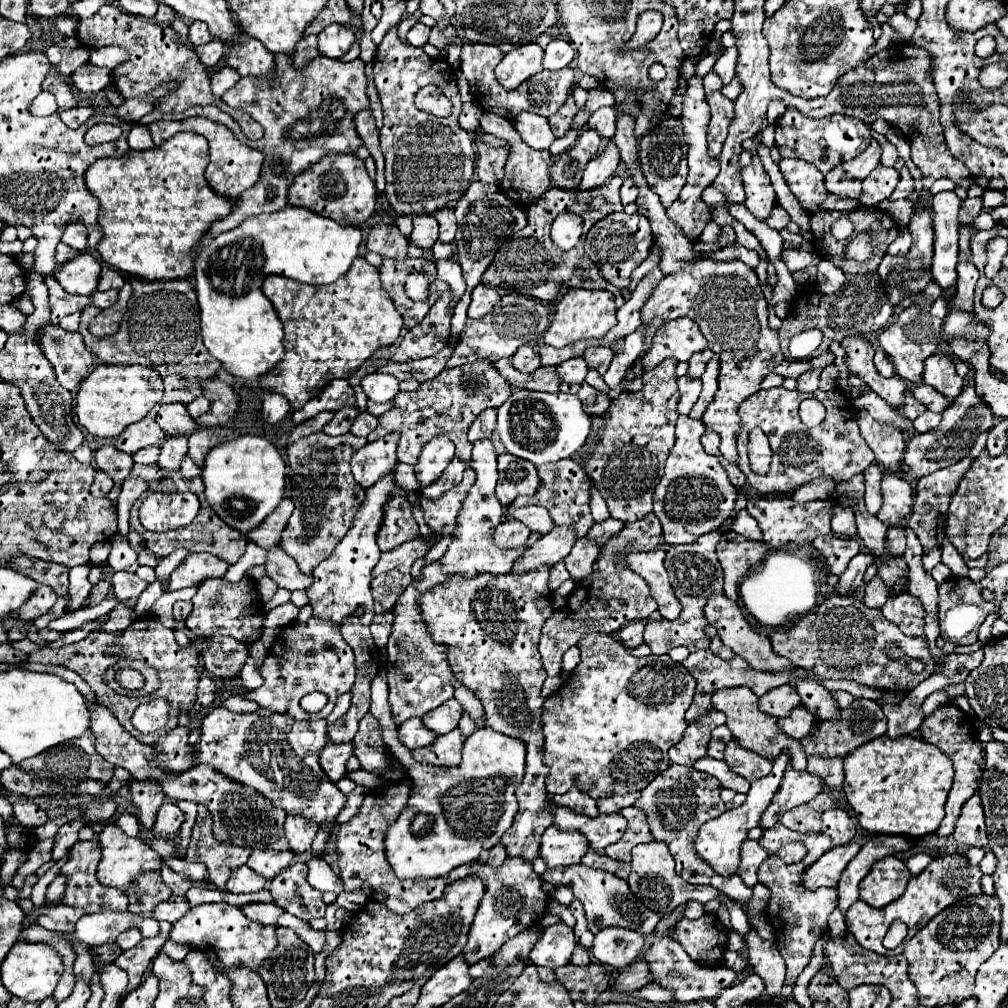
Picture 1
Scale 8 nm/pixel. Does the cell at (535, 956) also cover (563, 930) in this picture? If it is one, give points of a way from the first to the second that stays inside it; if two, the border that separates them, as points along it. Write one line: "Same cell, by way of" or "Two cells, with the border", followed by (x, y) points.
Same cell, by way of (544, 942)

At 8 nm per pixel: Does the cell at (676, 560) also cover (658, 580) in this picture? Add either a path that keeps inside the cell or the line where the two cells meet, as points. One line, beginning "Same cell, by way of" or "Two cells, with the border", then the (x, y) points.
Two cells, with the border (662, 618), (674, 620), (679, 617), (682, 610), (681, 603), (675, 596), (664, 565), (667, 551), (663, 546)

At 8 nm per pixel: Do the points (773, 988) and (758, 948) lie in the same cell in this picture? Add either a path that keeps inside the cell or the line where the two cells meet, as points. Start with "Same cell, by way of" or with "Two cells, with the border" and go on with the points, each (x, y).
Same cell, by way of (774, 988)

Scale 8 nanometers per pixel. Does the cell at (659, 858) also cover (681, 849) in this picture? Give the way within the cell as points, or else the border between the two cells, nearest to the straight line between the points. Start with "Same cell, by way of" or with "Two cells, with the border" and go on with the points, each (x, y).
Two cells, with the border (654, 841), (664, 842), (668, 846), (669, 852), (676, 862), (675, 870), (685, 882), (696, 885), (711, 885), (724, 893), (724, 896)

